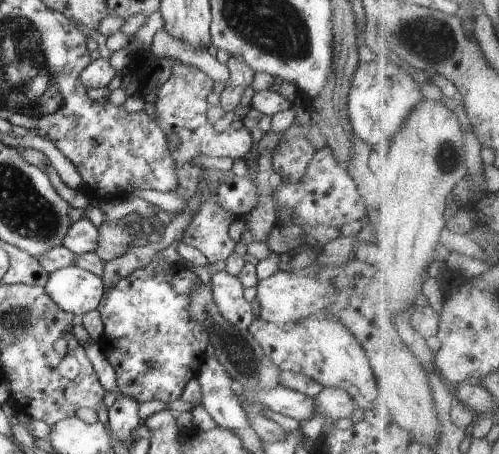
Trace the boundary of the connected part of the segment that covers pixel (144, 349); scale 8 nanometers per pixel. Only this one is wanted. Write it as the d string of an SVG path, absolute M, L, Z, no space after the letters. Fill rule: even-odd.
M153 258L147 266L137 269L105 290L99 308L96 309L104 325L99 346L115 369L119 394L127 394L137 403L173 402L180 399L188 382L197 378L206 358L209 338L191 318L187 308L191 302L189 294L201 284L200 279L186 268L184 261L166 263Z

